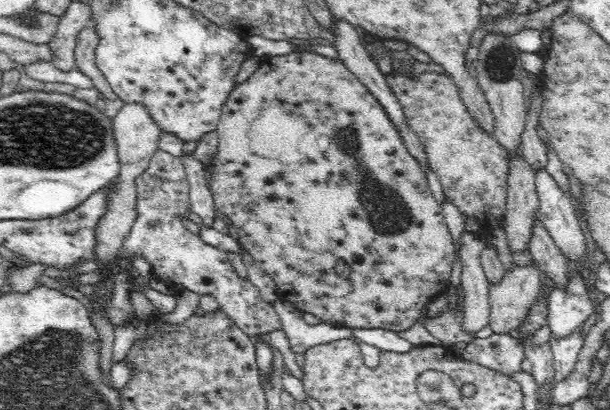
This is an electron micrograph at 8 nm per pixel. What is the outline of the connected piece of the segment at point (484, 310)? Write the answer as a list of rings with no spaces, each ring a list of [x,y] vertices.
[[[464,232],[458,241],[461,262],[461,286],[465,289],[465,328],[469,332],[481,331],[491,323],[489,287],[491,280],[483,268],[483,251],[490,244],[477,234]]]

